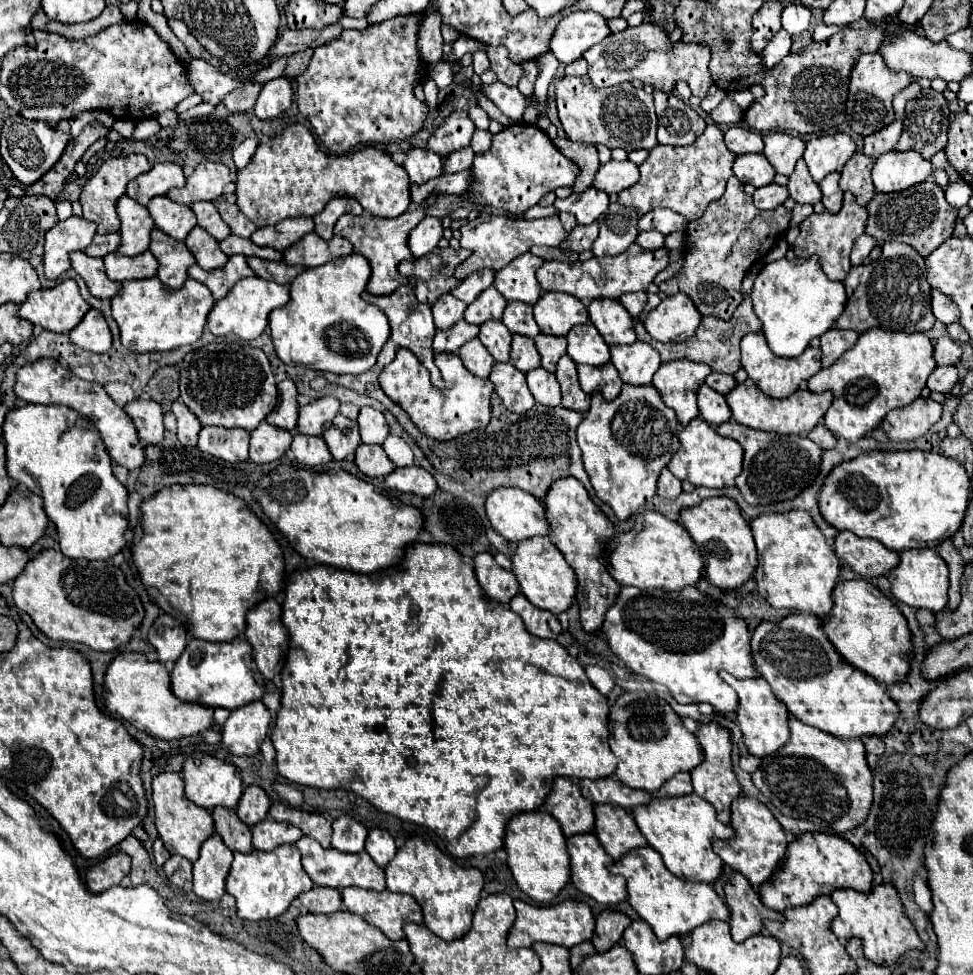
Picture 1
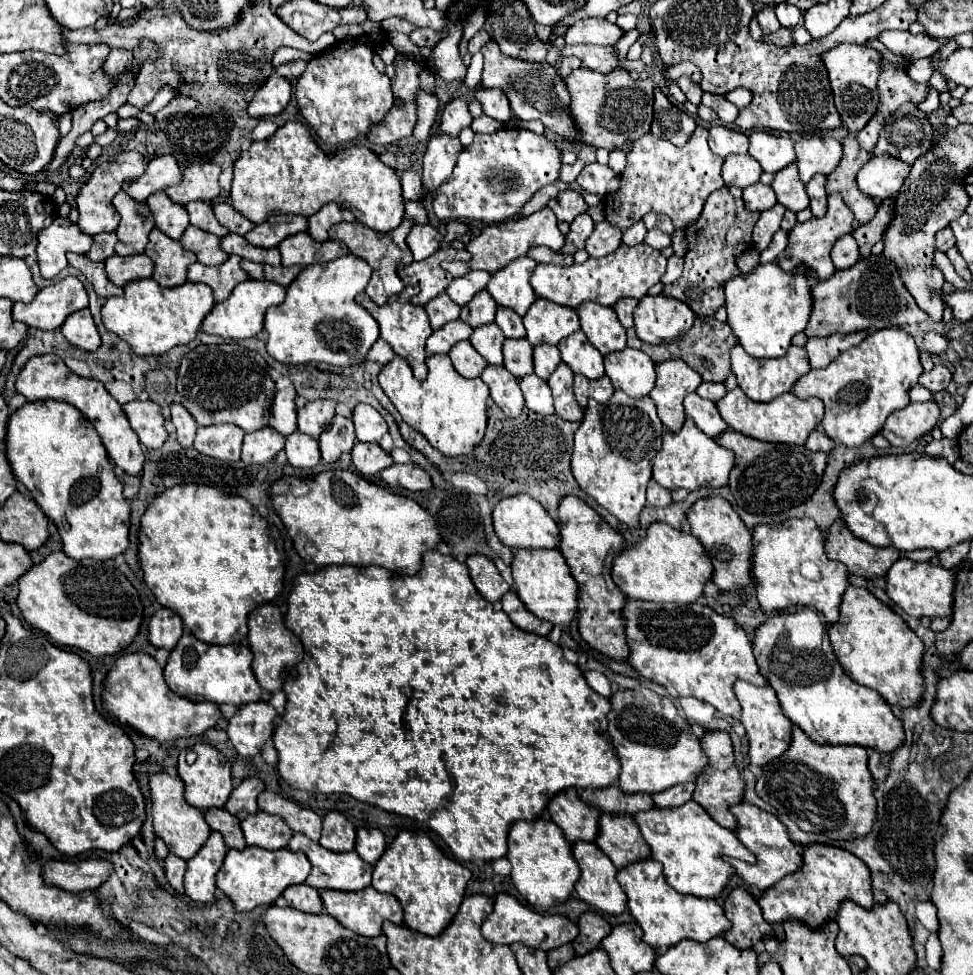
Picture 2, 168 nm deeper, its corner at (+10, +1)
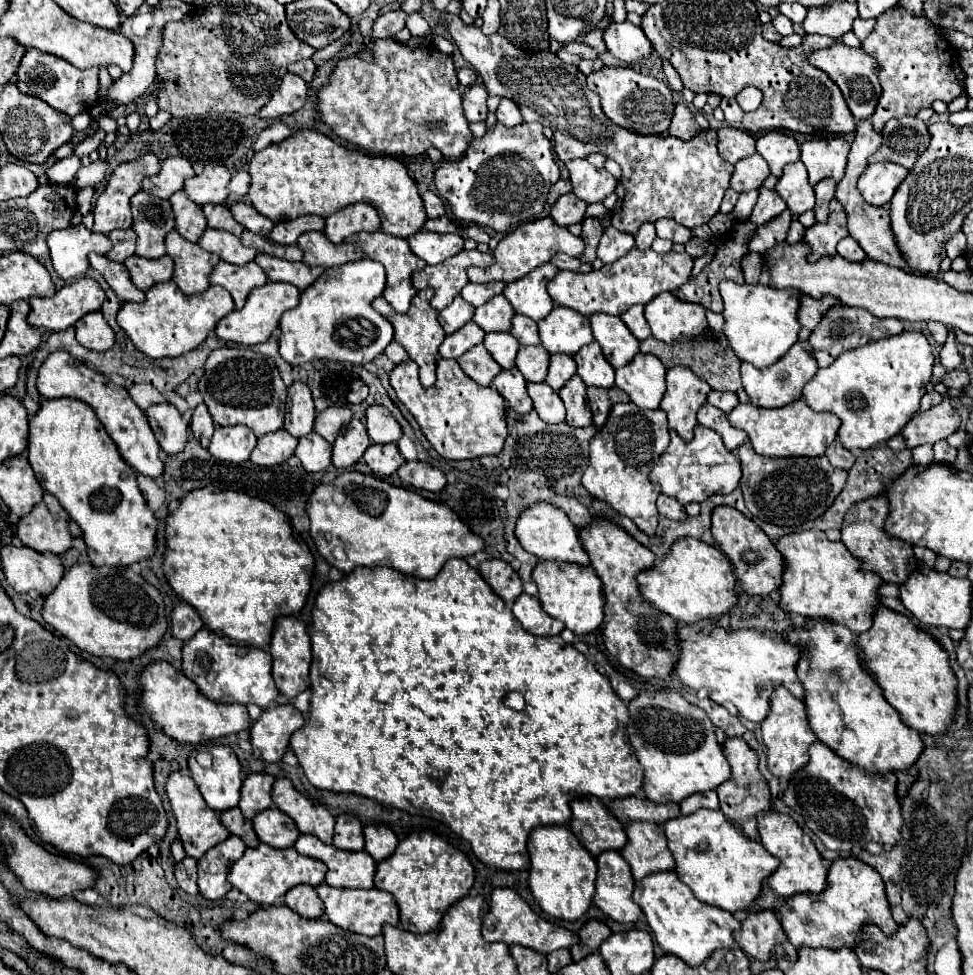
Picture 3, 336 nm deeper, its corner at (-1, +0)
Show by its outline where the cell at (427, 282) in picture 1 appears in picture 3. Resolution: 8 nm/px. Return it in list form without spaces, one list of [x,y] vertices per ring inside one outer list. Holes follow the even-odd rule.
[[[461,250],[459,254],[447,258],[447,262],[435,264],[435,266],[425,266],[423,270],[415,272],[413,286],[417,290],[423,290],[431,286],[435,290],[435,296],[431,300],[431,306],[439,312],[447,304],[453,302],[453,298],[461,292],[461,288],[469,282],[465,268],[467,266],[481,266],[487,268],[495,262],[491,254],[481,254],[479,250]]]

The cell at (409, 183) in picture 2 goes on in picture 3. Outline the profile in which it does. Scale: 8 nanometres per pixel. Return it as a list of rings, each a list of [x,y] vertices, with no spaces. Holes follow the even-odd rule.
[[[425,190],[421,194],[421,198],[425,202],[425,210],[427,210],[427,216],[429,218],[437,218],[437,216],[443,216],[445,214],[445,204],[443,204],[443,200],[435,192]]]

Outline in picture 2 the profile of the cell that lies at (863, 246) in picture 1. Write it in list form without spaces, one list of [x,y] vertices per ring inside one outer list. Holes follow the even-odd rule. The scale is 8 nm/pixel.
[[[848,233],[848,235],[842,235],[842,237],[834,243],[830,257],[832,257],[832,263],[834,263],[836,271],[842,271],[842,269],[852,267],[852,265],[860,259],[856,239],[854,239],[850,233]]]

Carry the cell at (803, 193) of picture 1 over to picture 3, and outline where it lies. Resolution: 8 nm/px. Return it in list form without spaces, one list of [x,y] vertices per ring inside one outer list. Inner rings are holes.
[[[803,162],[787,164],[783,176],[779,178],[775,192],[785,200],[793,214],[803,214],[815,206],[815,192],[807,178],[807,168]]]

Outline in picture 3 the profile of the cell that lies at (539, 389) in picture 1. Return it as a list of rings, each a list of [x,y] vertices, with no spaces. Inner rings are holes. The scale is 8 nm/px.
[[[531,382],[531,384],[527,384],[527,390],[529,390],[533,406],[535,406],[537,414],[541,416],[541,420],[545,420],[549,424],[565,422],[565,406],[563,406],[559,394],[549,384]]]

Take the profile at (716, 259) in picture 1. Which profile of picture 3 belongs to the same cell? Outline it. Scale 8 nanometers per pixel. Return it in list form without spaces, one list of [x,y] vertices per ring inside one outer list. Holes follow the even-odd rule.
[[[743,220],[743,222],[735,222],[733,228],[729,232],[725,232],[721,238],[721,246],[715,250],[713,254],[713,260],[701,270],[701,274],[693,280],[693,282],[687,282],[685,286],[681,286],[679,290],[675,290],[675,294],[685,300],[685,302],[695,302],[695,304],[701,304],[703,308],[707,310],[713,310],[713,312],[721,312],[723,310],[723,300],[721,300],[721,294],[719,294],[719,282],[721,280],[733,280],[733,282],[745,282],[743,278],[743,272],[741,272],[741,258],[749,252],[749,240],[753,238],[753,234],[757,232],[757,226],[751,222],[751,220]]]

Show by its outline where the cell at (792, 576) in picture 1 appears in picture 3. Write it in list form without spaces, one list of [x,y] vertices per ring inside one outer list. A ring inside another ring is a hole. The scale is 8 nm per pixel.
[[[803,530],[775,540],[775,548],[785,560],[783,582],[779,586],[779,606],[785,612],[809,618],[829,618],[835,624],[847,626],[853,634],[871,628],[871,614],[879,602],[877,588],[883,580],[877,574],[863,572],[859,560],[851,556],[843,542],[831,542],[821,530]]]

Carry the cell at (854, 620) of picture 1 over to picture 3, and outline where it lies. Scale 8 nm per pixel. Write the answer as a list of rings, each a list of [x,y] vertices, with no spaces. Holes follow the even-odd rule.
[[[879,602],[873,614],[871,630],[859,634],[855,642],[865,668],[875,676],[875,682],[881,686],[885,700],[901,714],[903,722],[919,732],[929,732],[929,734],[945,732],[955,712],[955,674],[949,666],[947,652],[931,636],[921,628],[917,628],[905,614],[899,614]]]

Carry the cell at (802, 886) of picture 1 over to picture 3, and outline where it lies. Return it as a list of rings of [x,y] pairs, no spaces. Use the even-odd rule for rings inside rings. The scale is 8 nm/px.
[[[837,858],[827,874],[827,886],[819,894],[795,894],[779,908],[781,926],[795,948],[841,948],[853,946],[863,924],[873,922],[885,934],[897,930],[897,922],[891,916],[891,906],[885,896],[881,876],[859,858]]]

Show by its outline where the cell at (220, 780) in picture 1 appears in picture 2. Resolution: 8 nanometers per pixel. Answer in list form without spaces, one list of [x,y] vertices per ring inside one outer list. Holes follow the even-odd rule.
[[[198,743],[192,747],[198,753],[194,765],[188,765],[184,755],[178,757],[178,775],[186,783],[186,799],[198,809],[224,807],[232,791],[230,761],[212,745]]]

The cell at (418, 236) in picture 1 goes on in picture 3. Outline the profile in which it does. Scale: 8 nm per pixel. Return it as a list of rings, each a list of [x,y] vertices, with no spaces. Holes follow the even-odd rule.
[[[421,230],[407,238],[407,242],[413,254],[423,258],[427,264],[439,264],[463,250],[463,238],[459,234],[437,234]]]

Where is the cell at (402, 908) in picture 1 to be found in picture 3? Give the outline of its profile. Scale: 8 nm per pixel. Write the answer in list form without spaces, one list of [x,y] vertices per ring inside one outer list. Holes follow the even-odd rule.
[[[321,884],[317,888],[317,894],[325,904],[327,920],[333,922],[335,926],[341,926],[343,930],[351,930],[363,936],[379,936],[383,924],[399,924],[399,906],[395,898],[379,888],[351,890],[351,888],[331,888],[327,884]]]

